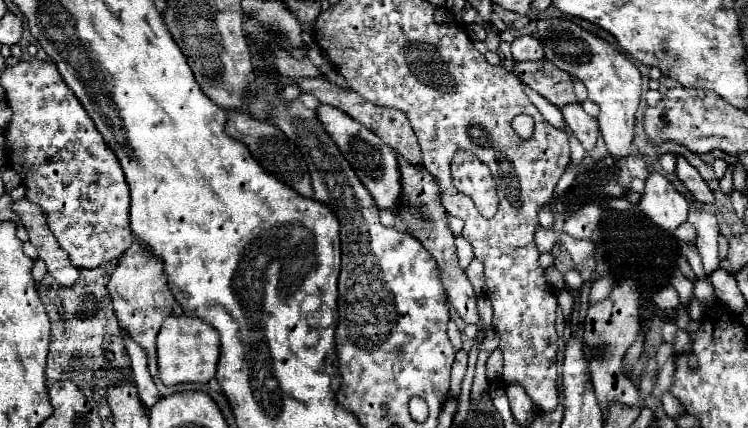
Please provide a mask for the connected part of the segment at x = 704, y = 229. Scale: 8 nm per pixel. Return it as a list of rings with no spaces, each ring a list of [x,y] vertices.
[[[690,208],[688,222],[696,228],[698,238],[698,250],[704,262],[704,272],[710,276],[720,268],[720,258],[718,258],[718,224],[714,214],[702,214],[700,208]]]

